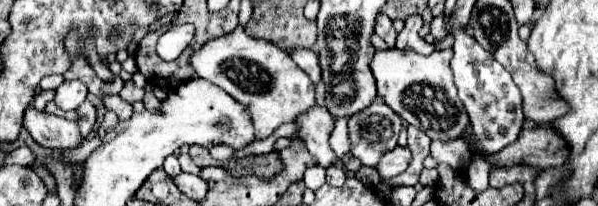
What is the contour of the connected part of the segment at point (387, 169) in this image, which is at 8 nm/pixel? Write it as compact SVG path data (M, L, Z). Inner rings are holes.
M396 146L392 152L384 154L384 158L378 162L376 170L382 180L388 180L388 178L402 174L408 168L408 160L410 160L410 150Z

